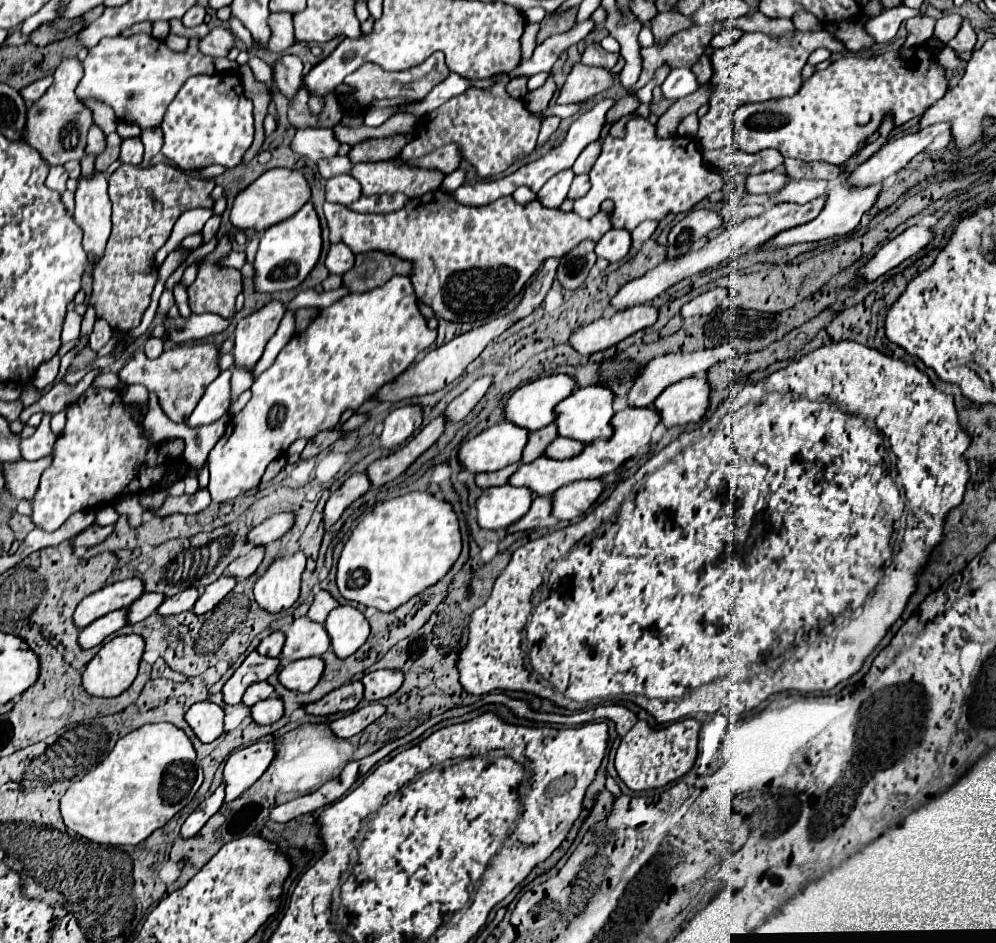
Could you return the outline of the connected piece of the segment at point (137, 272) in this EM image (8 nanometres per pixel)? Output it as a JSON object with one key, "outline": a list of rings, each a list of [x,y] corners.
{"outline":[[[122,164],[112,176],[110,176],[110,200],[112,200],[112,234],[106,246],[104,258],[96,264],[94,270],[94,292],[90,298],[90,304],[96,306],[98,318],[104,318],[114,332],[128,332],[136,328],[146,312],[146,308],[152,302],[152,290],[158,282],[158,268],[154,266],[156,252],[166,244],[170,238],[170,232],[178,220],[178,216],[188,208],[210,208],[210,192],[214,188],[214,180],[204,178],[192,178],[184,174],[182,170],[168,166],[168,164],[156,164],[156,166],[132,166]]]}

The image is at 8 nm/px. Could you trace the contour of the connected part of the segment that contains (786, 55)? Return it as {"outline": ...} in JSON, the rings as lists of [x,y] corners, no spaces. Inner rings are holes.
{"outline":[[[828,30],[798,32],[794,38],[780,38],[780,40],[774,40],[764,32],[748,32],[736,44],[714,50],[710,56],[714,68],[710,82],[716,86],[716,90],[710,96],[710,110],[700,118],[698,140],[702,148],[714,150],[726,146],[726,136],[732,130],[732,114],[738,106],[796,94],[798,88],[802,86],[800,70],[806,64],[808,56],[818,46],[826,46],[832,52],[842,52],[842,54],[848,52],[844,42],[838,40],[834,34],[830,34]]]}

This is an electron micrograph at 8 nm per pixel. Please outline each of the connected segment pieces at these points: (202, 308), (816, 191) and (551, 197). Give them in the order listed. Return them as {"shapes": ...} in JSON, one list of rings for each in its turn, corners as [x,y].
{"shapes":[[[[218,240],[214,252],[210,252],[200,264],[198,264],[198,276],[194,280],[194,284],[188,290],[188,300],[190,300],[190,308],[194,314],[204,314],[204,312],[212,312],[212,314],[220,314],[224,318],[230,318],[236,310],[234,310],[234,302],[236,296],[242,290],[242,274],[236,268],[224,268],[220,264],[220,260],[232,250],[232,242],[230,240]]],[[[790,180],[784,190],[776,192],[776,202],[796,202],[806,204],[818,196],[826,196],[826,180]]],[[[572,168],[562,170],[560,174],[552,176],[552,178],[546,182],[546,186],[540,190],[538,200],[540,200],[544,206],[548,206],[548,208],[558,208],[558,206],[564,202],[566,194],[568,194],[568,190],[570,190],[570,184],[572,184],[572,180],[574,180],[574,176],[576,176],[576,174],[572,172]]]]}

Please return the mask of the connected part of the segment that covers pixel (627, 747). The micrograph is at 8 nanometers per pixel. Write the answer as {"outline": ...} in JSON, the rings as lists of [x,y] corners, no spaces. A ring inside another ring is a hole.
{"outline":[[[694,718],[678,720],[666,728],[652,728],[646,720],[640,720],[620,742],[616,752],[616,770],[624,784],[634,790],[652,790],[670,784],[672,780],[684,776],[696,760],[698,754],[698,732],[700,722]]]}

